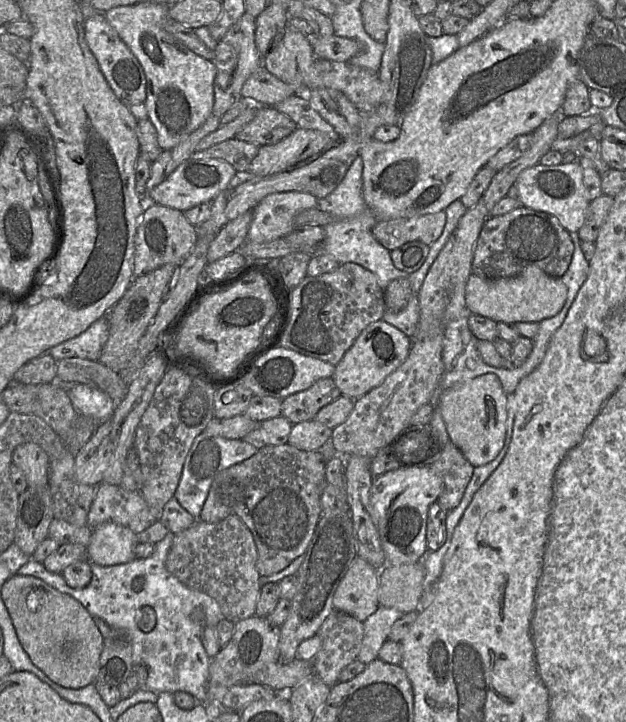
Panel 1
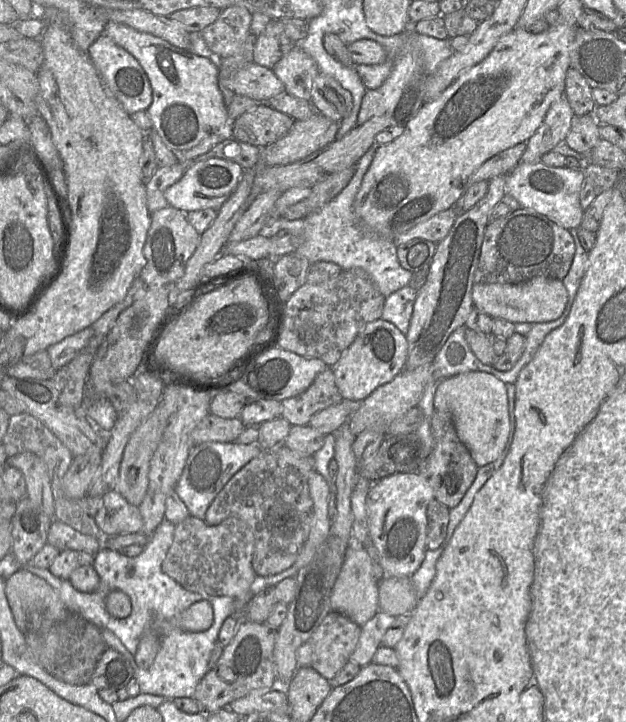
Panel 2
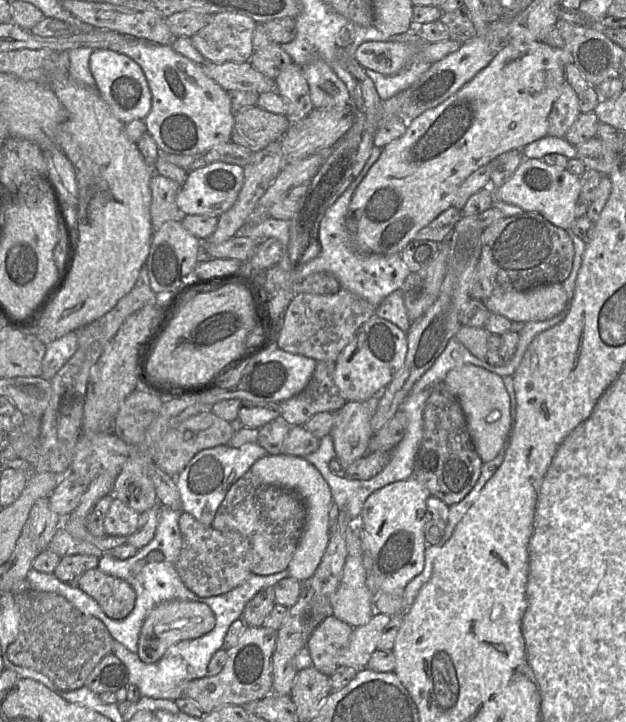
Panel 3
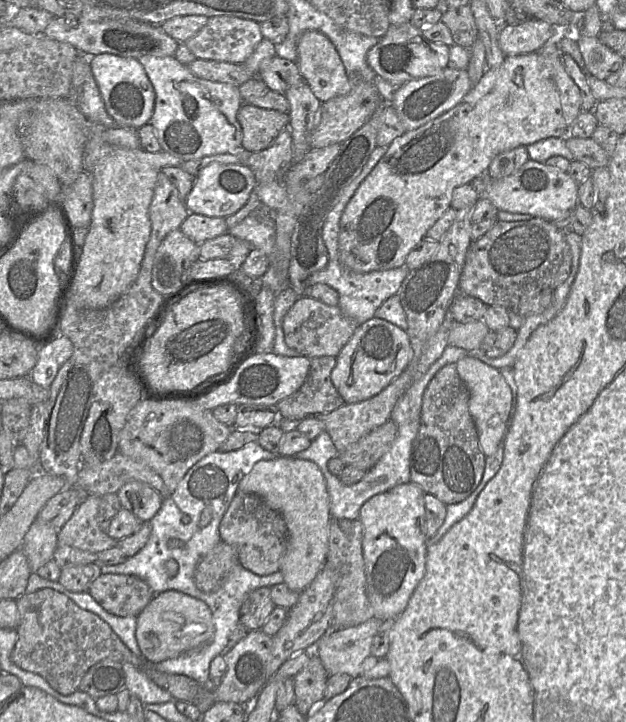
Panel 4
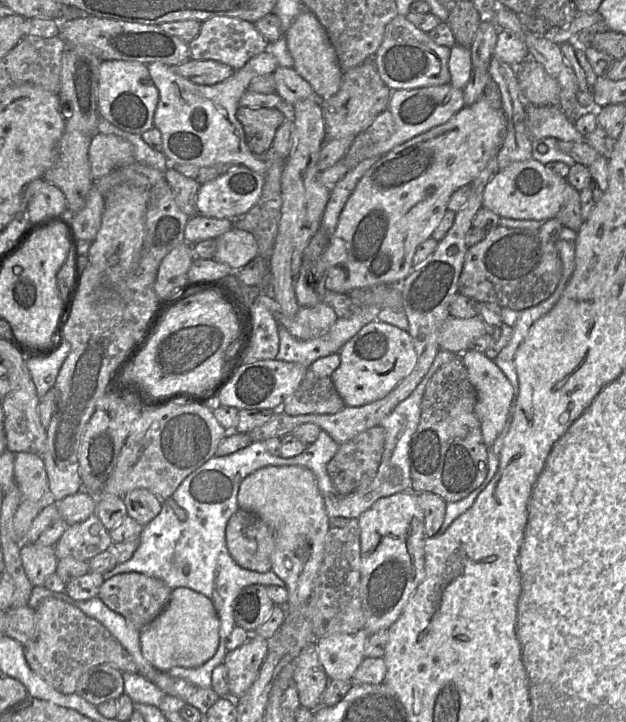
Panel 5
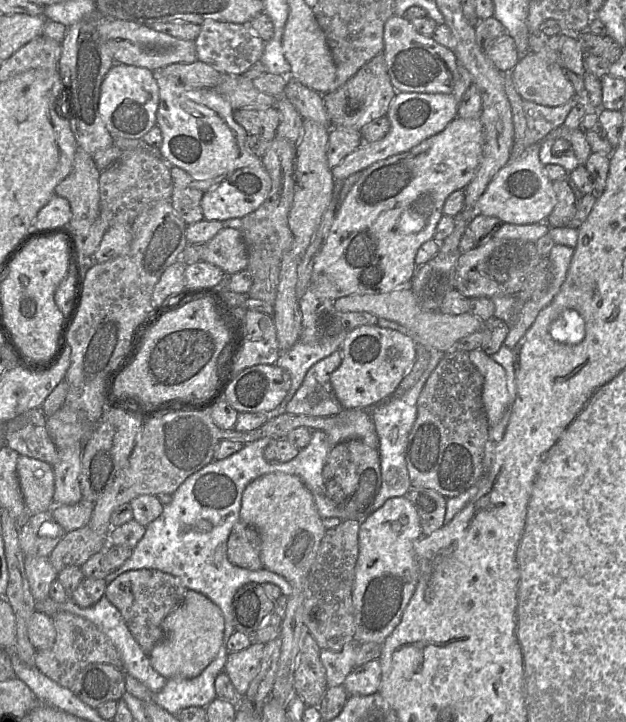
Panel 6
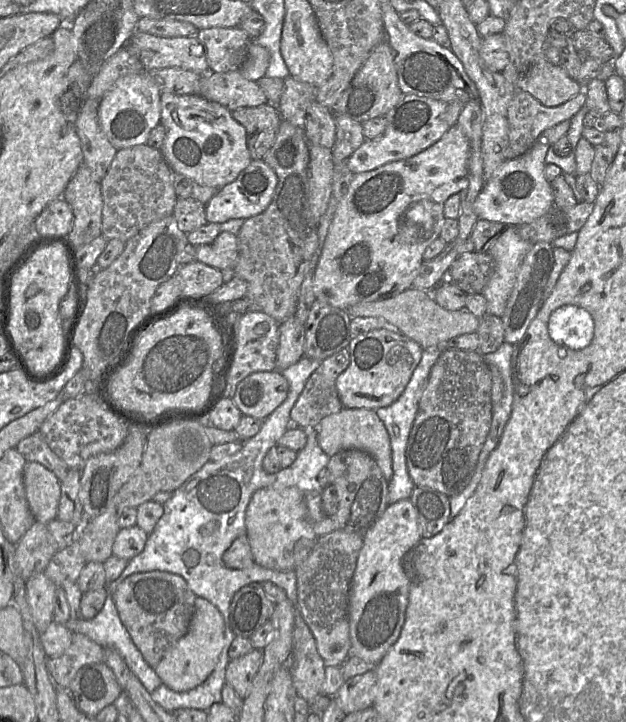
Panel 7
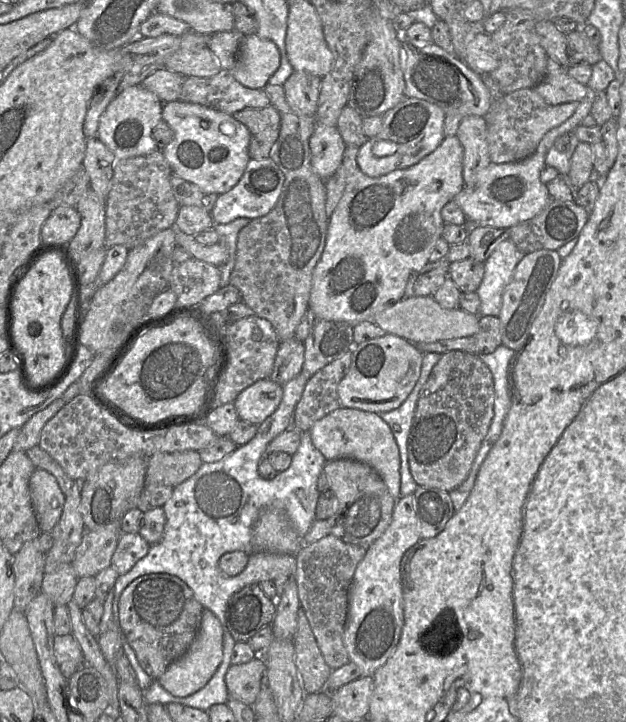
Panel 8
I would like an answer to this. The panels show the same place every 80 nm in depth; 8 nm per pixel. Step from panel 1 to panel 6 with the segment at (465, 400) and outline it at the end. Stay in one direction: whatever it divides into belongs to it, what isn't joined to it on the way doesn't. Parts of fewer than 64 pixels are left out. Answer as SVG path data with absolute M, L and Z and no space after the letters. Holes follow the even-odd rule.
M481 349L470 351L469 358L483 376L482 401L491 428L501 420L508 404L506 372Z

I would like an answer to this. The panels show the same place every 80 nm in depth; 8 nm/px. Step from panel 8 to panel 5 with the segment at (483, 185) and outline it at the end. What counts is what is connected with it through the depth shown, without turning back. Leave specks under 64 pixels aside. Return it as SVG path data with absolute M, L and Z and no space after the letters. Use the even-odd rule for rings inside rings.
M534 158L514 162L489 180L483 191L482 206L500 217L545 222L554 218L562 207L566 184L566 178L547 170Z

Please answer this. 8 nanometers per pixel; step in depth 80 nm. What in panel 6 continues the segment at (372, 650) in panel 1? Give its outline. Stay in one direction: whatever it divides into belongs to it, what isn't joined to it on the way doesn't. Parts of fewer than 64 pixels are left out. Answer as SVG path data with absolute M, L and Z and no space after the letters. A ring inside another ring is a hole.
M351 641L340 651L320 650L320 659L326 670L328 687L343 685L346 677L355 668L358 643Z

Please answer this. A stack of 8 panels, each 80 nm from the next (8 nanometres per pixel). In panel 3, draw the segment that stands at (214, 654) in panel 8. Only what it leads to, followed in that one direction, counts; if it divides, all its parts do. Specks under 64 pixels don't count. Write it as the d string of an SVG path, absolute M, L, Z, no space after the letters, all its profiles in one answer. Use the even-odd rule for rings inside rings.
M170 600L158 604L143 622L137 655L147 664L157 662L167 649L183 641L199 638L209 633L215 626L215 616L211 608L198 601Z

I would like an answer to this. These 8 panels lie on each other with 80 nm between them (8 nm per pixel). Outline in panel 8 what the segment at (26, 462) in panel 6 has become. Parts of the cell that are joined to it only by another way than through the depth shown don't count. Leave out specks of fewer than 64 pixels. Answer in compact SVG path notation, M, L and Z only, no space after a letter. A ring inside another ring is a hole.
M35 468L29 479L32 506L42 532L51 532L58 523L65 495L56 478L48 471Z

